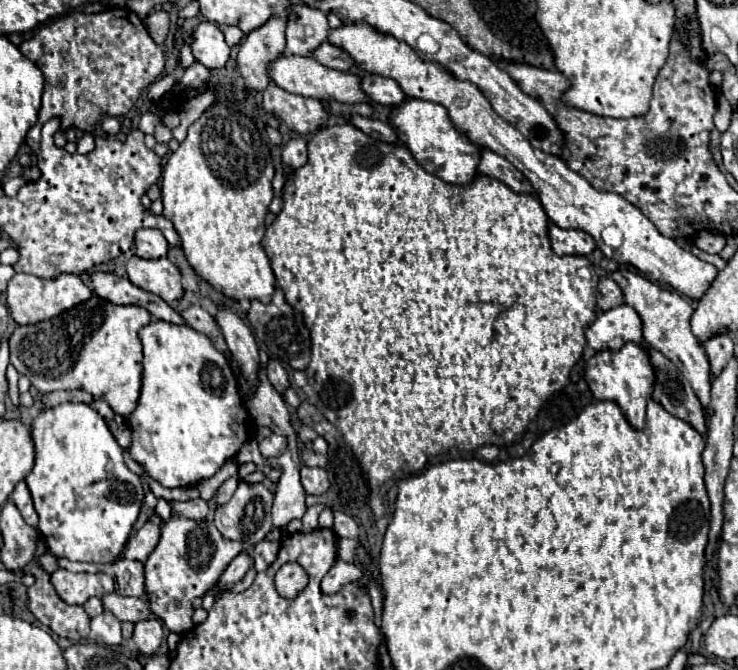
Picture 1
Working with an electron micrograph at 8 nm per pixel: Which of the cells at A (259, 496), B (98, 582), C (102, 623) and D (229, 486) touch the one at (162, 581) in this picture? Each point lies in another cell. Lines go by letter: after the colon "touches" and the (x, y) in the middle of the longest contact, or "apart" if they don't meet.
A: touches (226, 537)
B: apart
C: apart
D: apart

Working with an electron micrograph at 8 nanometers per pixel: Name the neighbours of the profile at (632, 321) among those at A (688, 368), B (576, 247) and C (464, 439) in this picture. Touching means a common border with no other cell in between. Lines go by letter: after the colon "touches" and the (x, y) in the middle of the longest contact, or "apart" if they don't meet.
A: touches (639, 317)
B: apart
C: touches (586, 329)

